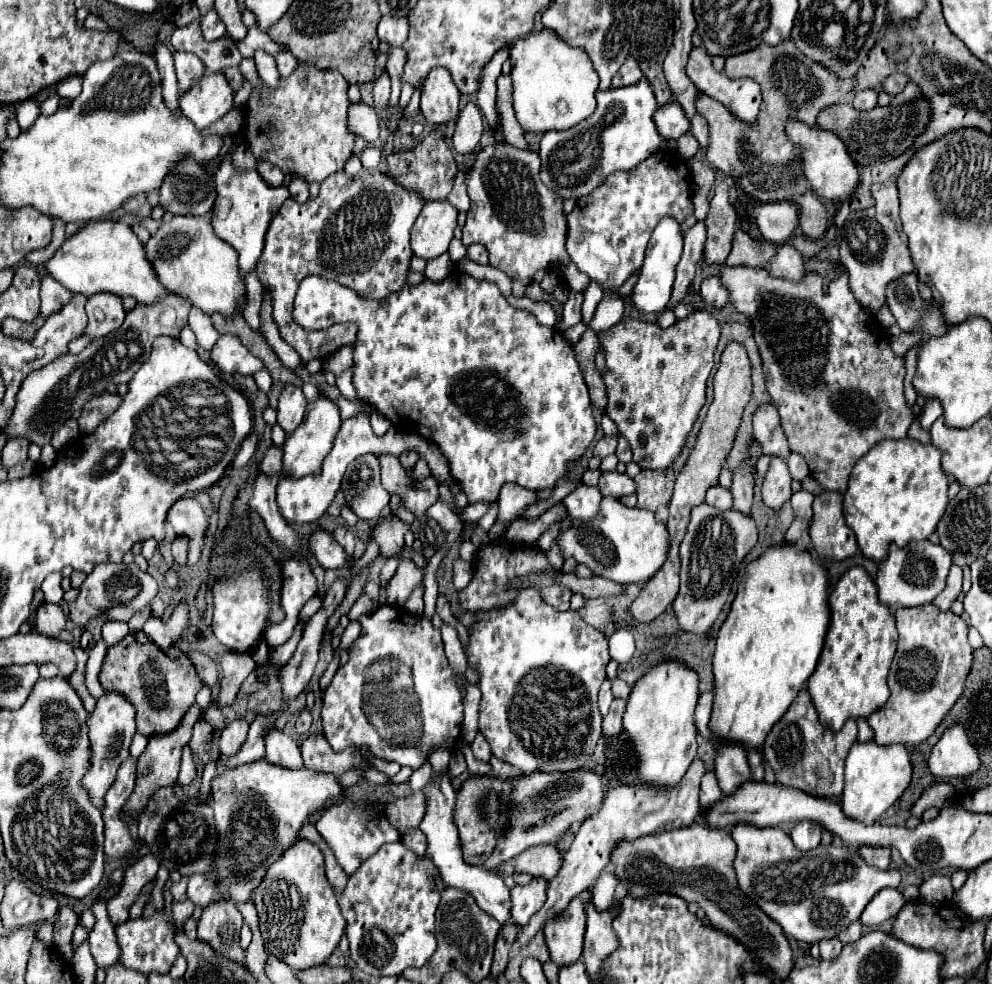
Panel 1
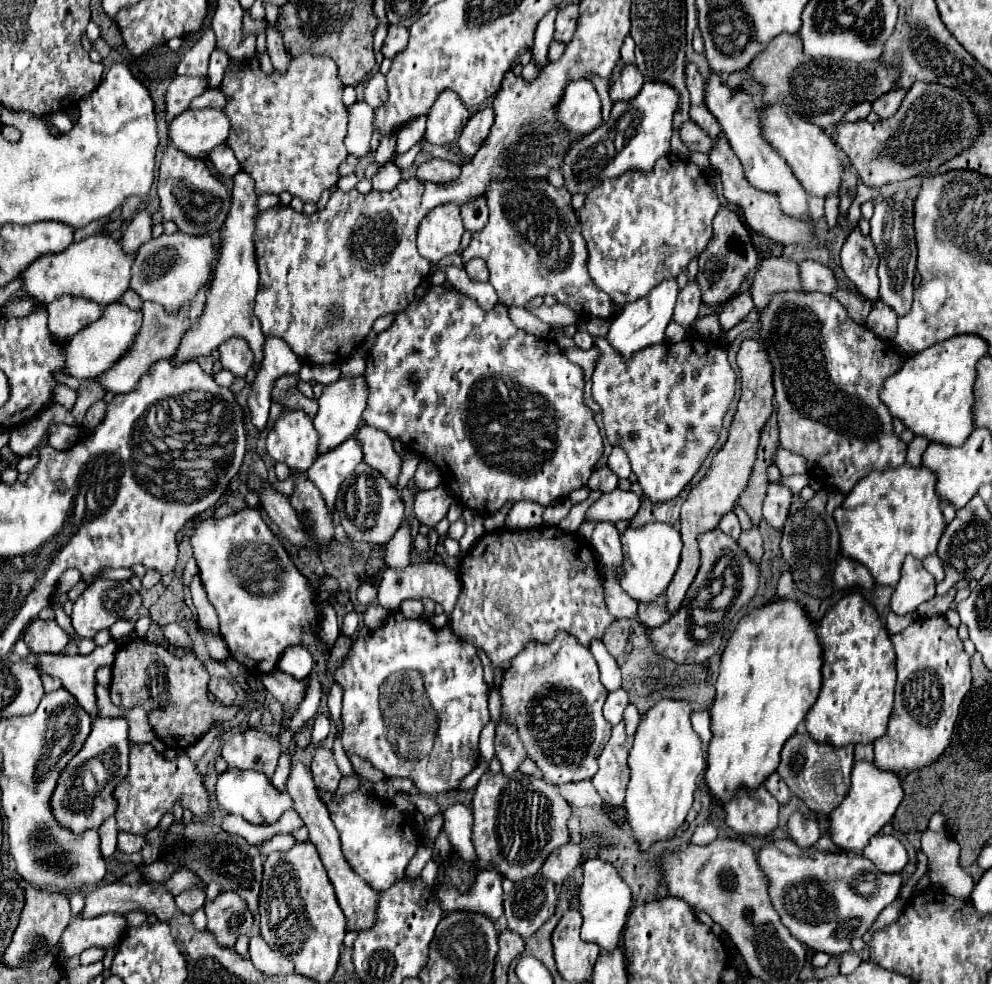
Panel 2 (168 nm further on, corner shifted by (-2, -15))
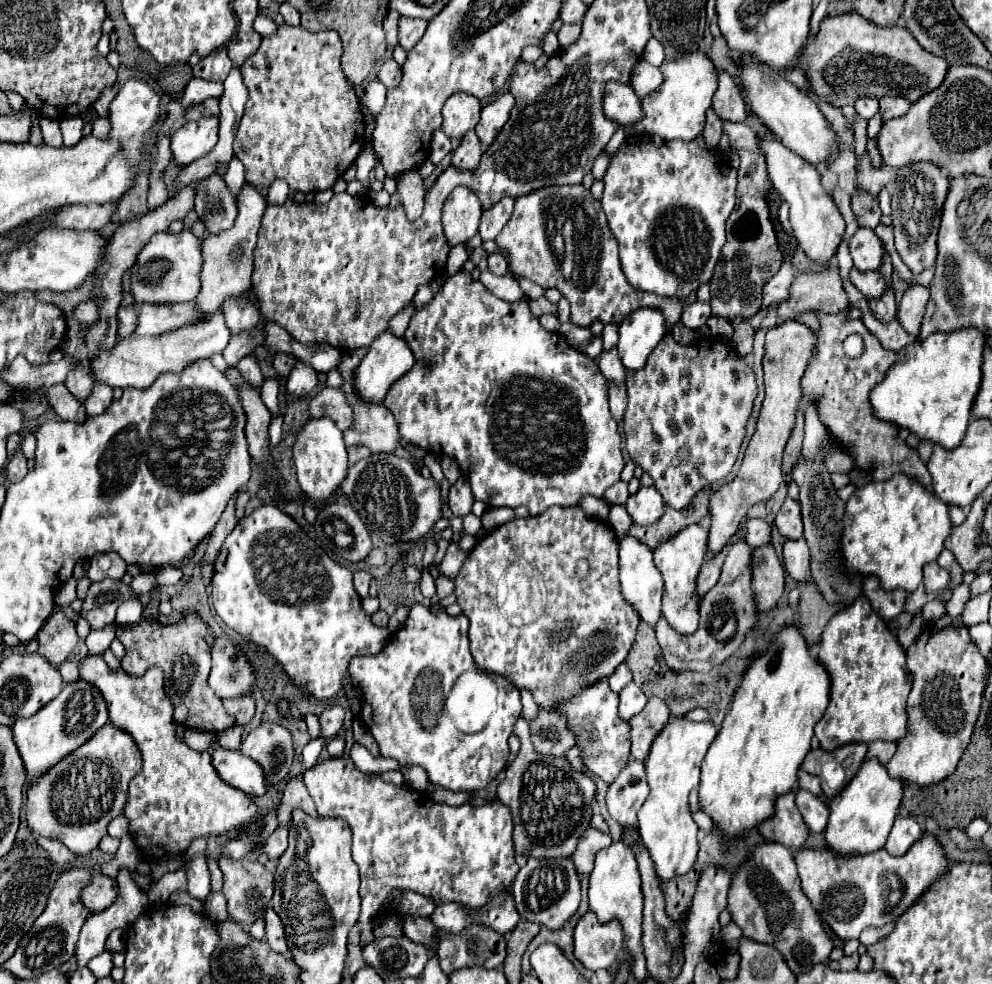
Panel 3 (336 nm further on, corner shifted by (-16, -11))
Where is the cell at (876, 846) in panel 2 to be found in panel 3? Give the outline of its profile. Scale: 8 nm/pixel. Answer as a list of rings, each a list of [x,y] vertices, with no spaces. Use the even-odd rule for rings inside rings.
[[[898,814],[884,848],[886,848],[892,856],[902,856],[902,854],[908,852],[908,848],[910,848],[920,836],[922,836],[920,824],[918,824],[912,816]]]

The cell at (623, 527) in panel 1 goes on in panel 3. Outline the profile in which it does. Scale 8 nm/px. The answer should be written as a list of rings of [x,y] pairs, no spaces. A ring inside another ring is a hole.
[[[698,524],[686,526],[682,532],[678,532],[668,542],[662,542],[654,550],[656,568],[662,572],[666,582],[666,592],[662,602],[664,618],[680,634],[694,634],[698,628],[700,596],[696,594],[696,580],[698,580],[702,564],[706,562],[706,554],[708,554],[708,528],[702,528]]]

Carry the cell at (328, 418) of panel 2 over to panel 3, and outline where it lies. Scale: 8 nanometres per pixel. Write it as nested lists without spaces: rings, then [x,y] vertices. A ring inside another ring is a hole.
[[[390,330],[382,332],[380,336],[376,336],[376,340],[370,344],[368,354],[364,356],[364,360],[360,362],[358,370],[356,370],[356,390],[360,394],[362,400],[366,402],[380,402],[384,400],[386,392],[390,390],[392,382],[396,382],[400,376],[404,376],[404,372],[408,372],[414,366],[414,356],[412,350],[408,348],[408,342],[402,336],[394,336]]]

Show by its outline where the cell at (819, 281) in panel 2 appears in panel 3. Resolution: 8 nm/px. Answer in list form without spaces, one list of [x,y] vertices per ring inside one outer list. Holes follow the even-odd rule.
[[[852,268],[850,280],[868,298],[884,296],[884,292],[890,288],[890,282],[880,272],[860,272],[858,268]]]

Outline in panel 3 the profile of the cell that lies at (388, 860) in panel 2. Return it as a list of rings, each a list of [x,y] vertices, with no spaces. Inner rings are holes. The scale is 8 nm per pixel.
[[[350,756],[330,758],[326,762],[318,762],[314,768],[304,772],[304,782],[312,800],[316,802],[316,810],[320,816],[342,816],[348,820],[352,828],[352,856],[360,866],[360,896],[362,896],[362,912],[358,916],[360,928],[360,946],[366,946],[374,940],[374,924],[380,916],[382,904],[392,890],[400,892],[418,892],[436,902],[436,906],[458,902],[466,908],[482,908],[492,896],[500,892],[508,892],[512,880],[516,880],[518,864],[514,860],[514,844],[512,844],[512,816],[508,806],[500,802],[490,802],[484,806],[448,806],[434,802],[428,792],[420,792],[408,788],[406,784],[384,782],[376,774],[360,772]]]

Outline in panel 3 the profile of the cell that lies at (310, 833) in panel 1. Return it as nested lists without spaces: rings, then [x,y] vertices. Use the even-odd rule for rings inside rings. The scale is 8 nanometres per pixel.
[[[86,656],[84,660],[80,660],[80,678],[88,680],[90,684],[94,684],[106,704],[108,704],[108,712],[110,712],[110,722],[116,728],[122,728],[124,732],[128,732],[132,736],[132,740],[136,742],[138,750],[142,752],[142,772],[136,774],[132,778],[132,784],[128,788],[128,800],[124,806],[124,816],[130,822],[130,836],[134,838],[140,854],[146,860],[160,860],[160,850],[164,856],[172,856],[172,854],[184,854],[190,846],[190,842],[194,838],[208,838],[208,836],[226,836],[232,832],[244,832],[250,842],[252,842],[252,850],[258,850],[260,854],[268,856],[270,860],[278,860],[288,844],[289,827],[280,826],[276,828],[268,840],[262,840],[262,832],[264,828],[260,828],[262,816],[254,810],[258,810],[258,806],[254,804],[254,798],[240,792],[238,788],[232,788],[230,784],[226,784],[224,780],[218,778],[214,766],[212,766],[212,758],[210,752],[196,752],[190,746],[186,746],[186,742],[182,738],[176,736],[176,726],[174,726],[174,704],[166,694],[164,688],[164,672],[158,666],[148,668],[148,672],[144,672],[142,676],[126,676],[126,672],[120,670],[110,670],[106,666],[106,662],[102,660],[102,656]]]

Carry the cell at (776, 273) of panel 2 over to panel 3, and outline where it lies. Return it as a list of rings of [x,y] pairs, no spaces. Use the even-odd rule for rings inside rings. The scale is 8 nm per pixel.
[[[838,266],[826,268],[820,274],[798,274],[790,296],[778,306],[782,320],[792,320],[802,312],[836,314],[850,308]]]

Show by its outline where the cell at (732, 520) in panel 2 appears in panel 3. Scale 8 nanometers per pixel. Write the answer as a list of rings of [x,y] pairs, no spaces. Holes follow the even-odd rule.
[[[750,518],[746,520],[746,528],[748,528],[748,536],[746,536],[746,544],[750,548],[760,548],[770,544],[772,540],[772,526],[764,520],[758,518]]]

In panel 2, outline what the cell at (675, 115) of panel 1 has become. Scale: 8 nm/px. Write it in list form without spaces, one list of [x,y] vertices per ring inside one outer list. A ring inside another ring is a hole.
[[[688,120],[686,124],[682,124],[682,128],[678,130],[680,134],[680,140],[694,152],[710,152],[712,148],[712,138],[702,130],[698,128],[692,120]]]

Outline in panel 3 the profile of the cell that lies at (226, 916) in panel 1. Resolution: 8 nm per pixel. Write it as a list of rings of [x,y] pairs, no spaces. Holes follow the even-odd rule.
[[[220,856],[218,864],[220,864],[220,870],[224,874],[222,892],[228,900],[228,914],[238,924],[242,924],[246,928],[248,924],[252,924],[254,920],[264,916],[264,912],[270,904],[272,892],[274,892],[274,874],[270,870],[266,870],[256,858],[248,858],[248,856],[242,860],[230,860],[228,856]]]

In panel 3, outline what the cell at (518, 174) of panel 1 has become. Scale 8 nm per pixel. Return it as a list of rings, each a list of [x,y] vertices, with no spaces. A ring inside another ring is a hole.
[[[548,186],[518,196],[512,218],[496,238],[510,252],[510,272],[526,276],[542,288],[558,288],[572,306],[576,326],[590,328],[592,322],[620,324],[636,308],[660,308],[668,320],[668,332],[680,322],[682,302],[660,298],[632,288],[620,268],[618,244],[612,236],[600,202],[584,186]]]

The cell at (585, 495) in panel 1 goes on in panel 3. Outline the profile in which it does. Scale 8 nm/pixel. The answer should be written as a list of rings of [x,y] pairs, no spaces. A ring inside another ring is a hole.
[[[628,534],[620,538],[620,586],[624,600],[628,600],[628,604],[638,612],[638,616],[646,624],[656,628],[658,620],[662,618],[664,580],[660,576],[660,570],[654,566],[652,550]]]

